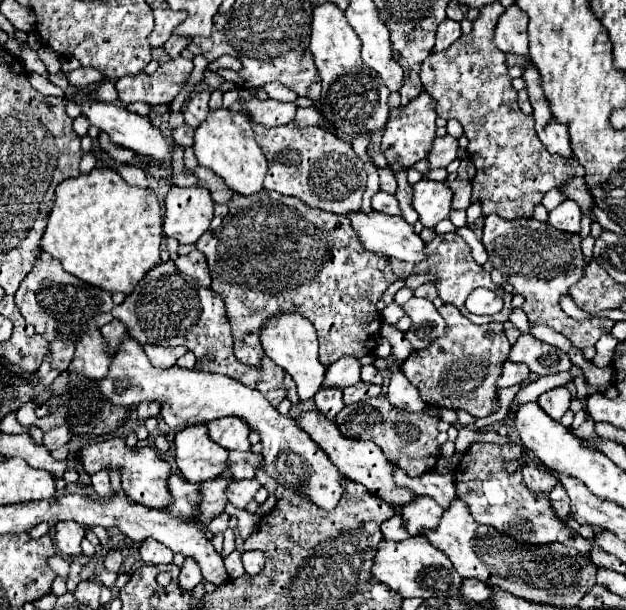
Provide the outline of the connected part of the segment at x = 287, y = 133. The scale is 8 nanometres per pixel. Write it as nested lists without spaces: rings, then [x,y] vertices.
[[[252,122],[252,128],[258,146],[270,156],[264,178],[266,190],[294,196],[312,208],[338,216],[360,210],[362,194],[366,190],[366,170],[364,162],[354,154],[350,142],[322,128],[298,128],[294,122],[274,128],[264,128],[262,124]]]

